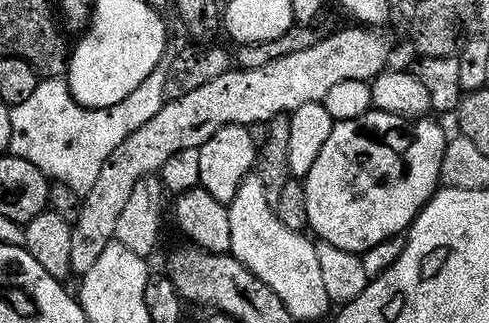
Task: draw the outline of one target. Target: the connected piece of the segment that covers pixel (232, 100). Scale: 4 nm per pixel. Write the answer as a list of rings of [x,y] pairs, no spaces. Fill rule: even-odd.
[[[353,27],[357,29],[345,29],[342,33],[333,33],[330,37],[322,36],[311,51],[299,51],[299,55],[287,55],[283,59],[275,59],[267,63],[267,67],[258,69],[234,68],[228,73],[219,75],[207,87],[199,87],[199,91],[191,91],[191,95],[183,95],[183,99],[169,101],[147,123],[147,127],[139,127],[107,163],[103,163],[103,172],[99,174],[99,179],[91,191],[84,194],[81,203],[81,214],[73,225],[73,238],[71,239],[71,267],[74,274],[84,275],[95,267],[99,260],[99,255],[107,251],[109,245],[115,241],[115,226],[119,224],[119,215],[127,207],[131,200],[131,195],[135,191],[135,183],[144,177],[152,177],[160,174],[161,169],[179,151],[188,149],[200,149],[223,127],[228,125],[244,125],[246,127],[255,123],[268,123],[276,117],[292,115],[299,107],[307,107],[307,103],[322,104],[327,99],[327,94],[331,92],[331,87],[338,83],[348,81],[376,81],[380,73],[386,72],[389,61],[389,41],[373,27]]]

